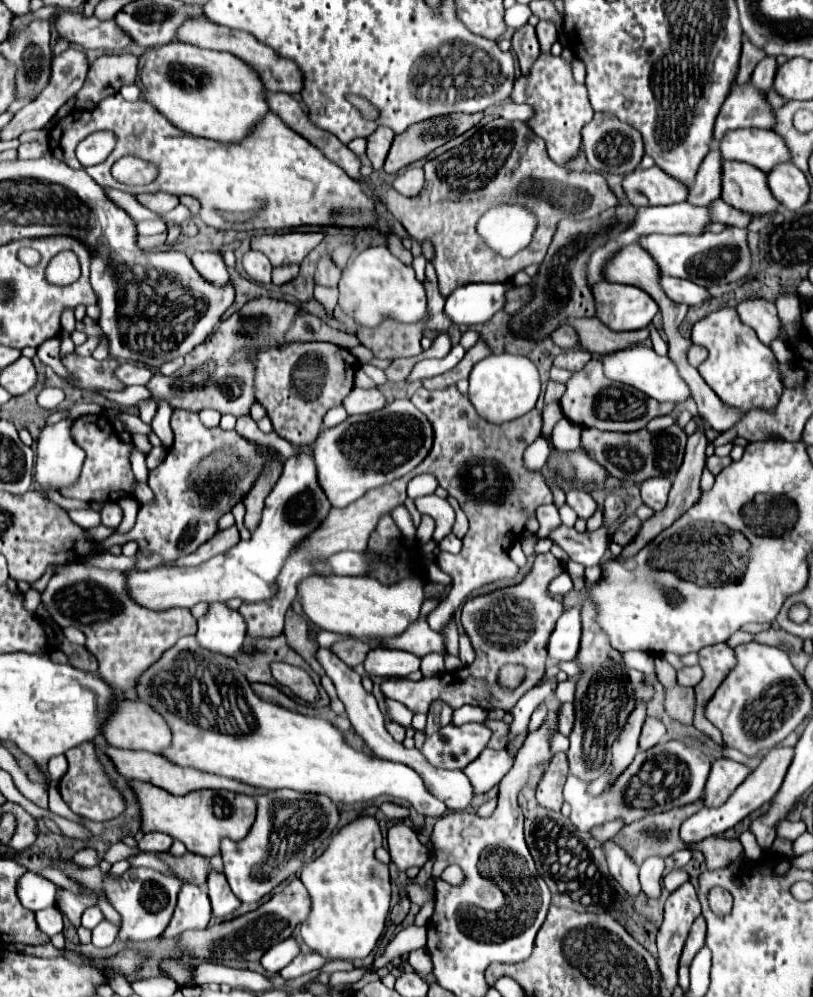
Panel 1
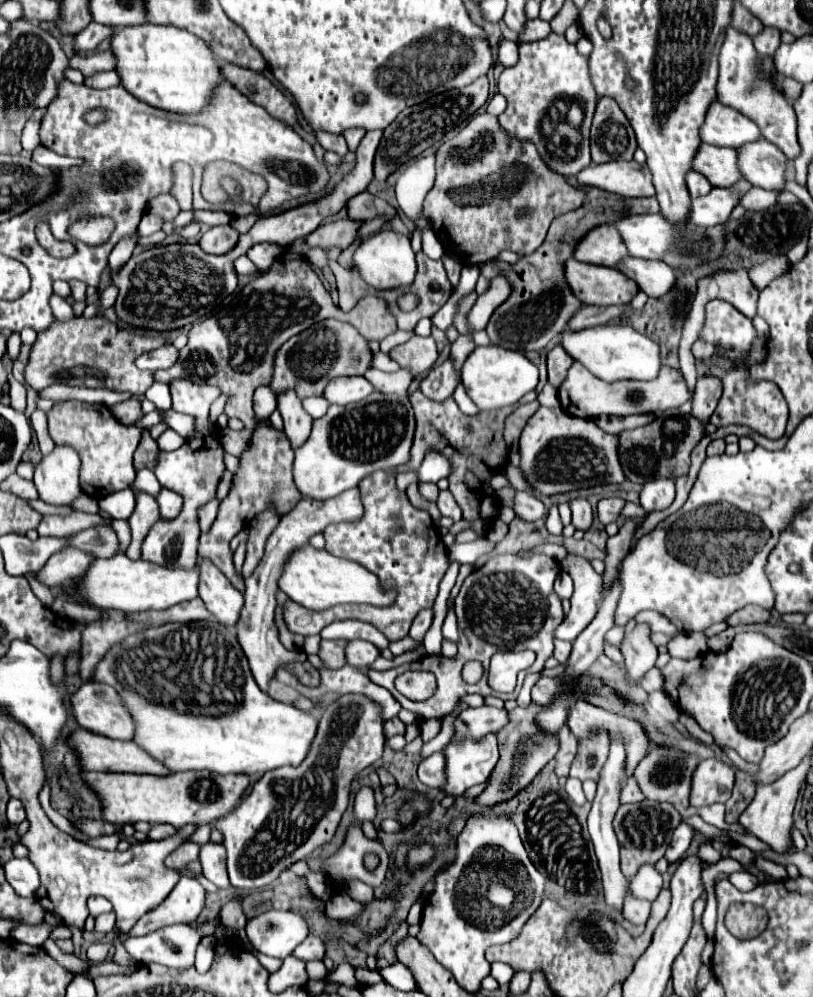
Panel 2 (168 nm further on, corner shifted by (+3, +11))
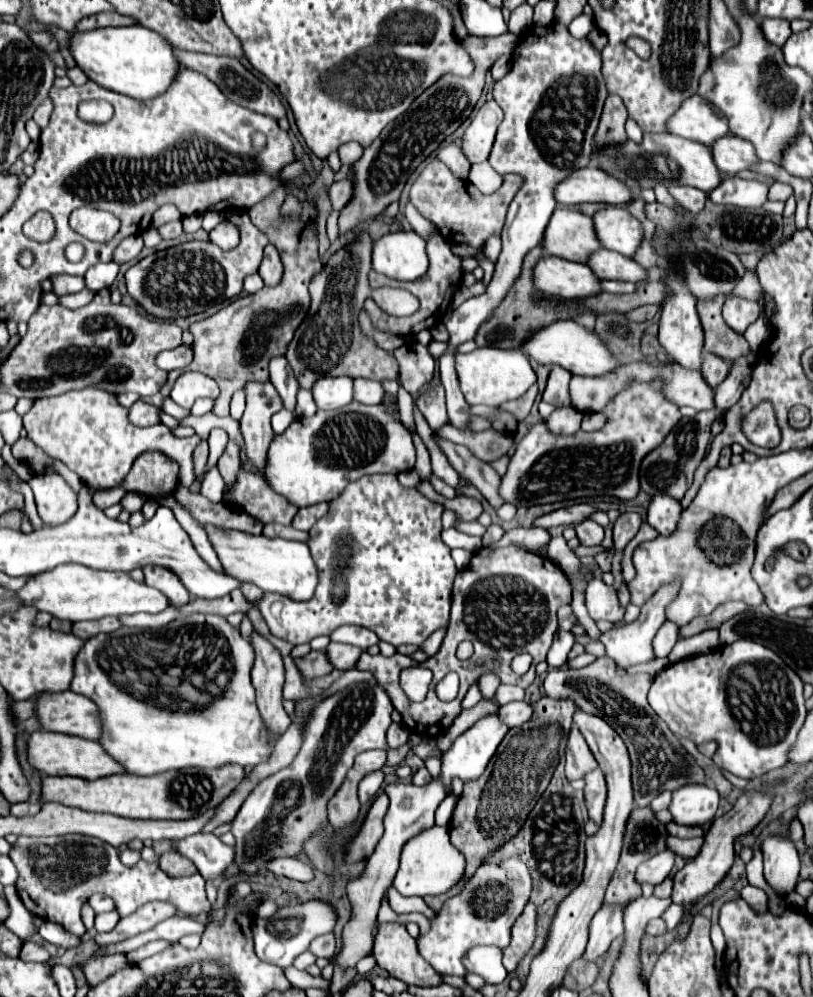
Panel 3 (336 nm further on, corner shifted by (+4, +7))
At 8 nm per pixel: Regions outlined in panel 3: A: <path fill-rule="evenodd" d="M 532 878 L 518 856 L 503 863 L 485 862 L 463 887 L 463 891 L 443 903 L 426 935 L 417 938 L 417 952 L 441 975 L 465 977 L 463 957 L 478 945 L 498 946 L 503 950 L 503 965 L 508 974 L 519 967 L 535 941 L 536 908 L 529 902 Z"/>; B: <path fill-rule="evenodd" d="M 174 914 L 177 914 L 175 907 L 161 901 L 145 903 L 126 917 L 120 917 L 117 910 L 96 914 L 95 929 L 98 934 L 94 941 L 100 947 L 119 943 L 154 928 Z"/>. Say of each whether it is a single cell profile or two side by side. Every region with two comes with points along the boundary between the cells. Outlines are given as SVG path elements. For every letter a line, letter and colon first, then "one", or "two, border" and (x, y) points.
A: two, border (529, 902), (524, 906), (510, 928), (509, 942), (502, 949)
B: two, border (121, 917), (109, 931), (98, 932)

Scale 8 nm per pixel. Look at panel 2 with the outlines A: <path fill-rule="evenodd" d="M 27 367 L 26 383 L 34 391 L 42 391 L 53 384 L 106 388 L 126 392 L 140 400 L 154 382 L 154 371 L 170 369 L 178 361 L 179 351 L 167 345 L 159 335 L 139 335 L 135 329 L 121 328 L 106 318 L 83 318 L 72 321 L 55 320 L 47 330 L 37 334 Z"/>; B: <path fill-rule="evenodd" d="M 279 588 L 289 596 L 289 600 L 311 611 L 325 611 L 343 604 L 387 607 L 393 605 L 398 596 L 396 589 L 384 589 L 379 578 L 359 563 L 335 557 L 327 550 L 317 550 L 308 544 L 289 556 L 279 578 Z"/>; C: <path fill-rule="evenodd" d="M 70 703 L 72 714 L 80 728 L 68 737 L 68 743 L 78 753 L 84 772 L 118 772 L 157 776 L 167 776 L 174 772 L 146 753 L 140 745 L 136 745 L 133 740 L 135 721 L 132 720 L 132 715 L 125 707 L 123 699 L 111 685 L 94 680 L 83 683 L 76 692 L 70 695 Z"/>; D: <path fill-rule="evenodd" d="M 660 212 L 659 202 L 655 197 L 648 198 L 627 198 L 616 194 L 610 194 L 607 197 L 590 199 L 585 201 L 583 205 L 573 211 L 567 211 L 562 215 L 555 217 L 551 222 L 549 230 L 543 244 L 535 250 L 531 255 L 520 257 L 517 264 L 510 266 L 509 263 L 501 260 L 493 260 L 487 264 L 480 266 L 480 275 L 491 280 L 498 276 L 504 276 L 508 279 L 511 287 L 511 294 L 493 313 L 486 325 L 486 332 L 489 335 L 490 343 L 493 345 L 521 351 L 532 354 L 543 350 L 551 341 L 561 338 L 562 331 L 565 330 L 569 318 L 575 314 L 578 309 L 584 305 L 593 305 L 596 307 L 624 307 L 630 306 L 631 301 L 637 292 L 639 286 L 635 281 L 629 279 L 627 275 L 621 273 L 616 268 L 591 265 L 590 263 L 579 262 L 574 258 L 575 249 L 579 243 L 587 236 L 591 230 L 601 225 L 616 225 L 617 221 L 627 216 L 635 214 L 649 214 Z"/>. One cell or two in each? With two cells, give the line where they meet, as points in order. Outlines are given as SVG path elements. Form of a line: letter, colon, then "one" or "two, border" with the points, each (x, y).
A: two, border (165, 344), (163, 343), (154, 349), (142, 352), (133, 361), (138, 368), (153, 372)
B: one
C: two, border (80, 728), (84, 727), (95, 733), (118, 740), (132, 740)
D: two, border (573, 258), (564, 265), (565, 282), (582, 303)

